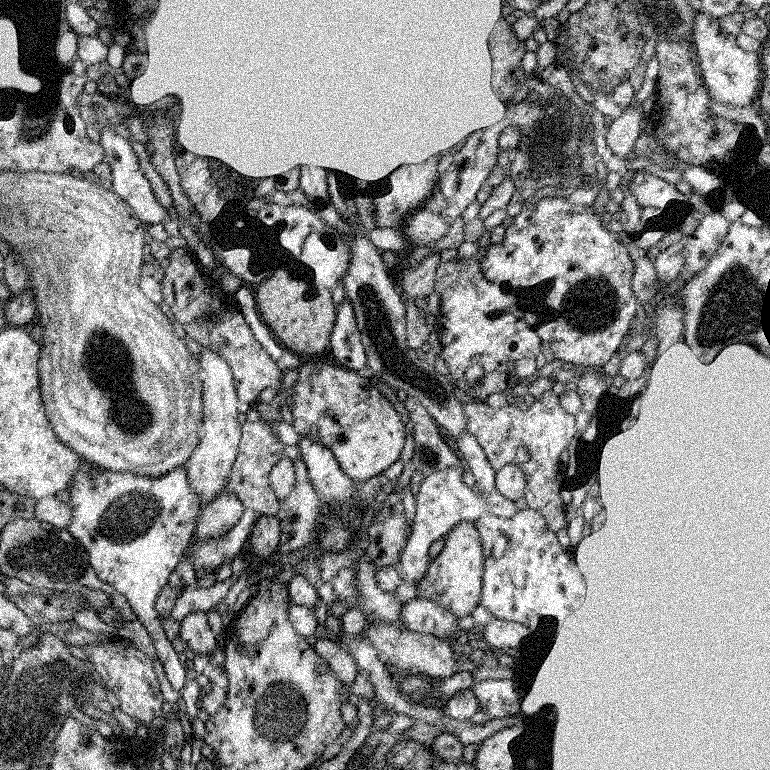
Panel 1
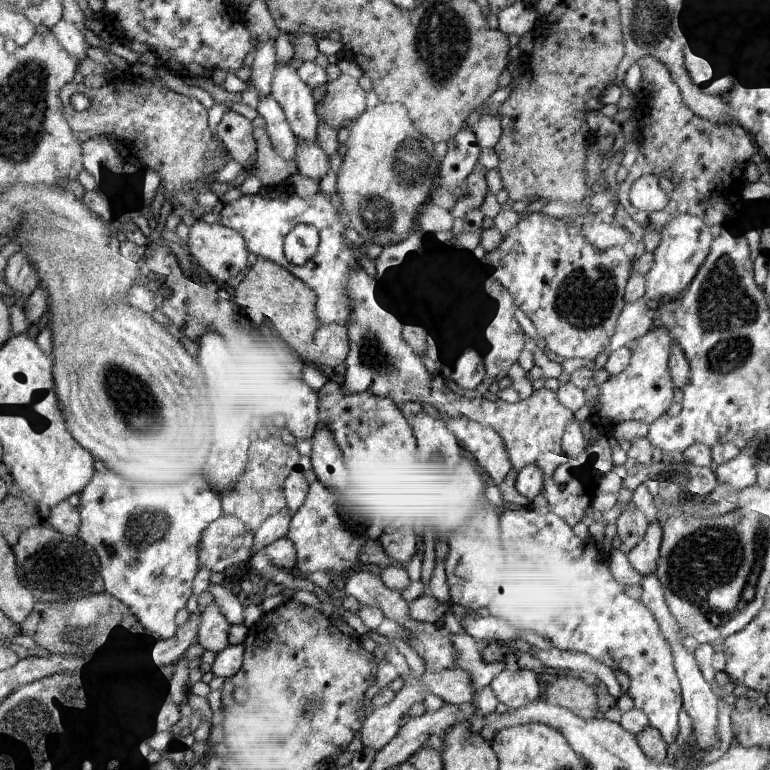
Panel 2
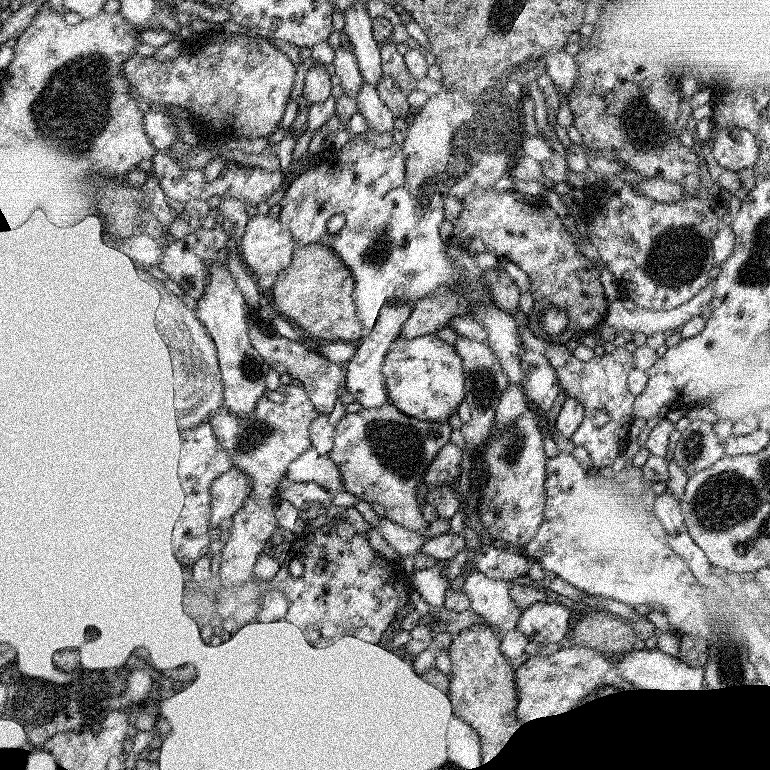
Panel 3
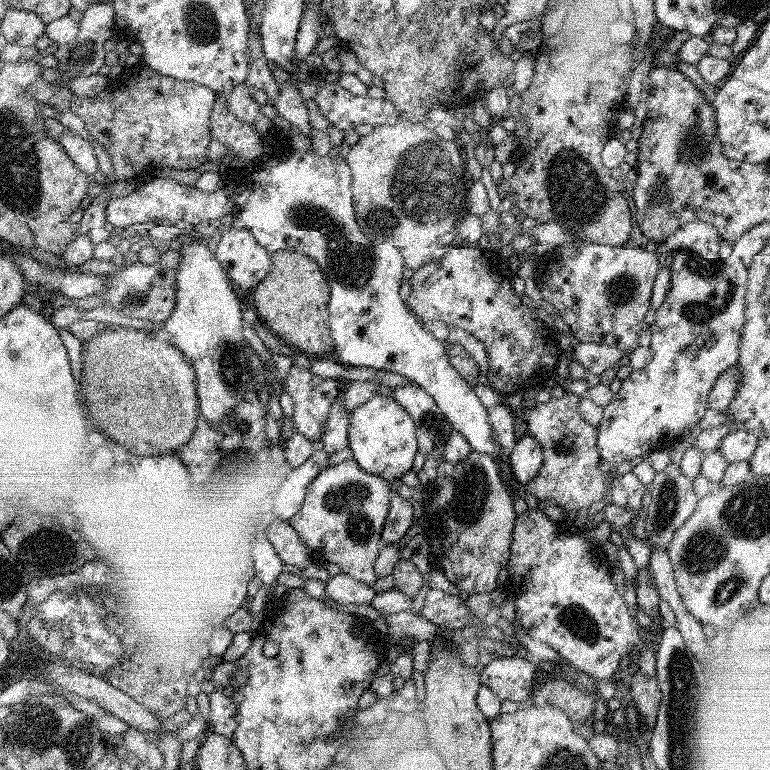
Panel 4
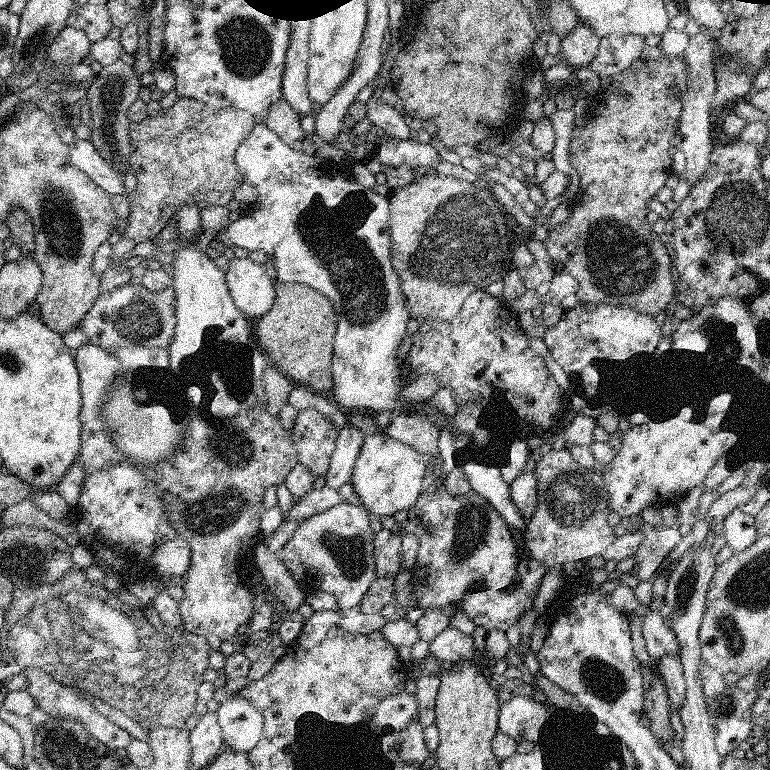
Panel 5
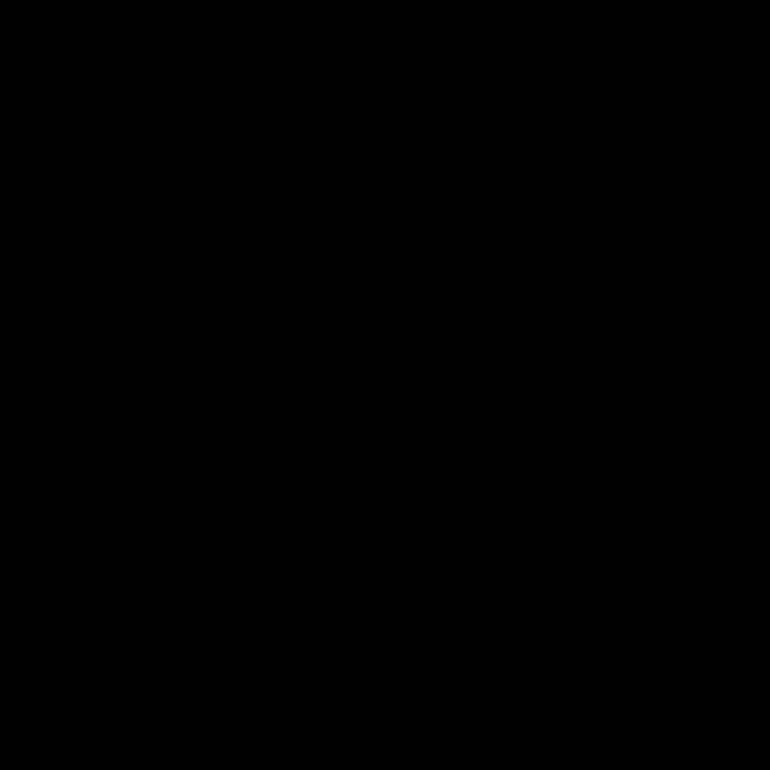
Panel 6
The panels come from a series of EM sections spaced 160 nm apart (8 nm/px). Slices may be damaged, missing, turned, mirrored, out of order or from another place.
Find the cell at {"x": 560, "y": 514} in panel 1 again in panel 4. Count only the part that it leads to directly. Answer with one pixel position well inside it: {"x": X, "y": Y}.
{"x": 571, "y": 476}

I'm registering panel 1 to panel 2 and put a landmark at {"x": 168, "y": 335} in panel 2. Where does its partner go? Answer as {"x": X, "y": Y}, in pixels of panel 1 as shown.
{"x": 163, "y": 317}

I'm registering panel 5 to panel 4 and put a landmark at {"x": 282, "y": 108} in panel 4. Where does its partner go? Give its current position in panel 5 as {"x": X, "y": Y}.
{"x": 323, "y": 147}

